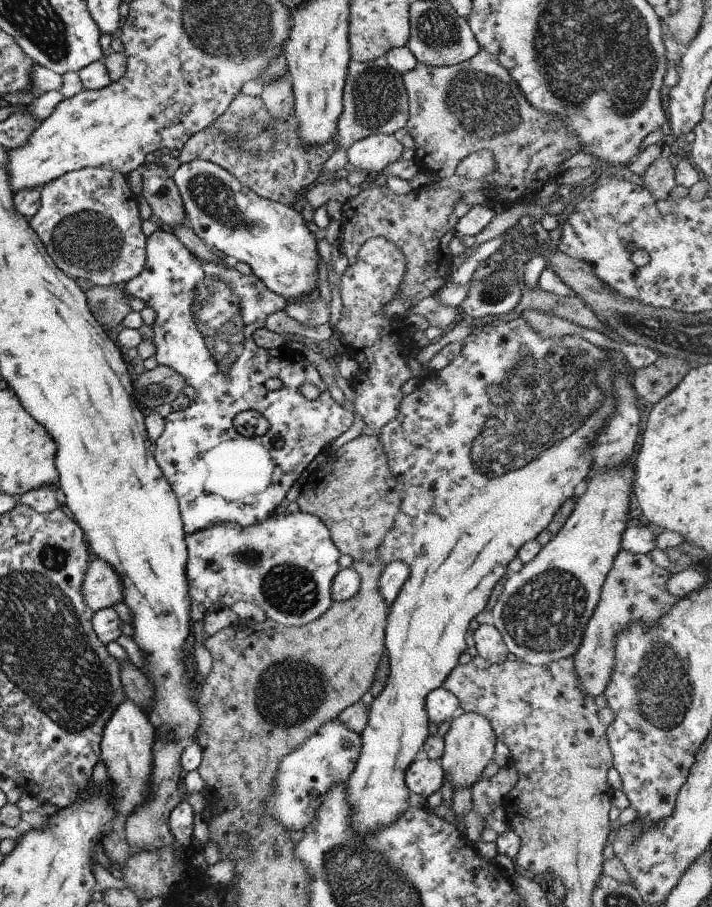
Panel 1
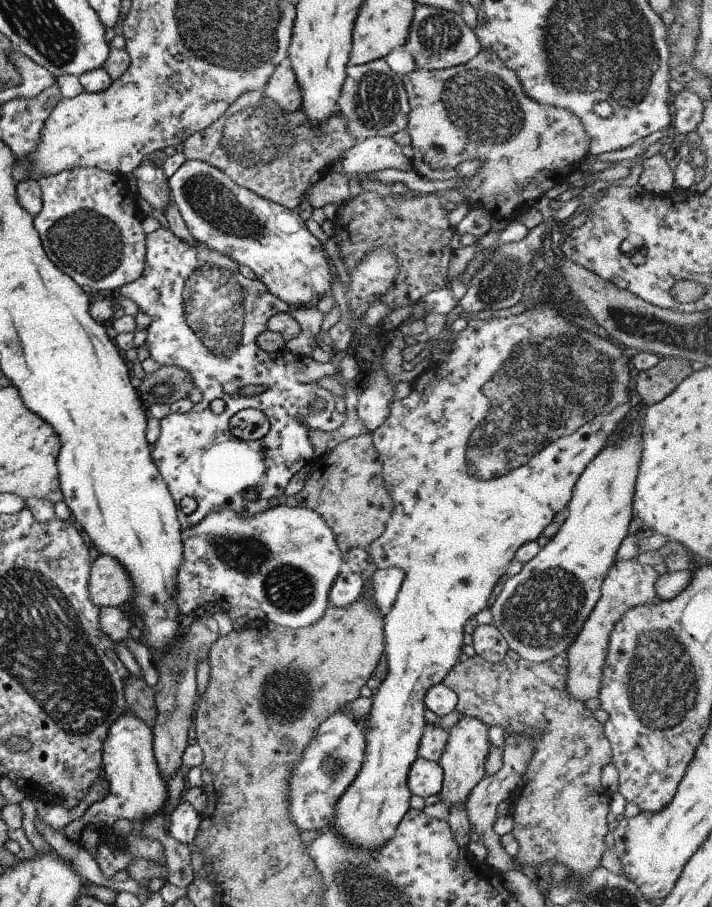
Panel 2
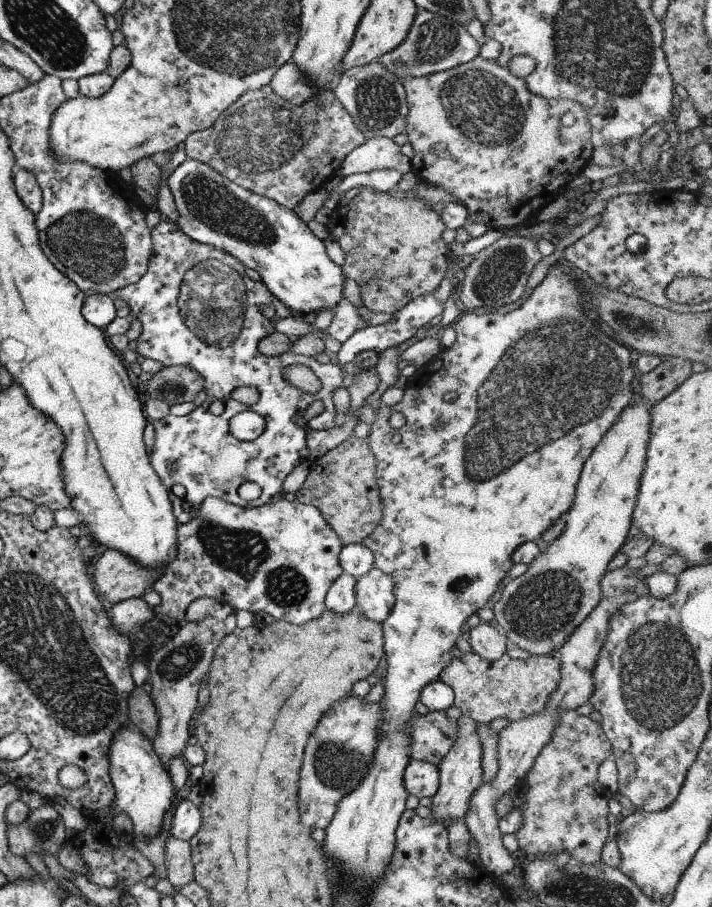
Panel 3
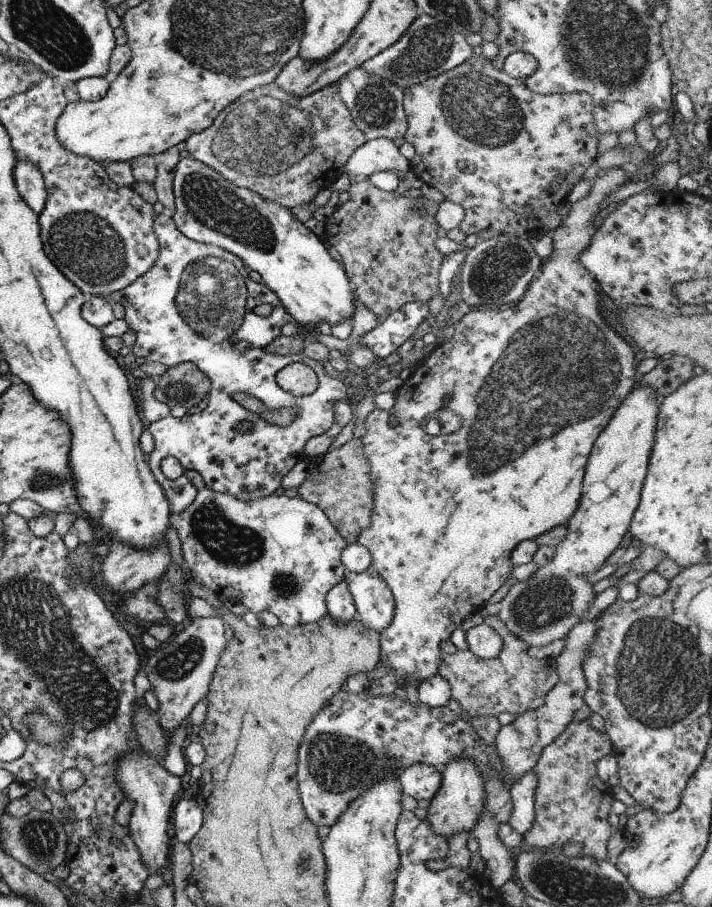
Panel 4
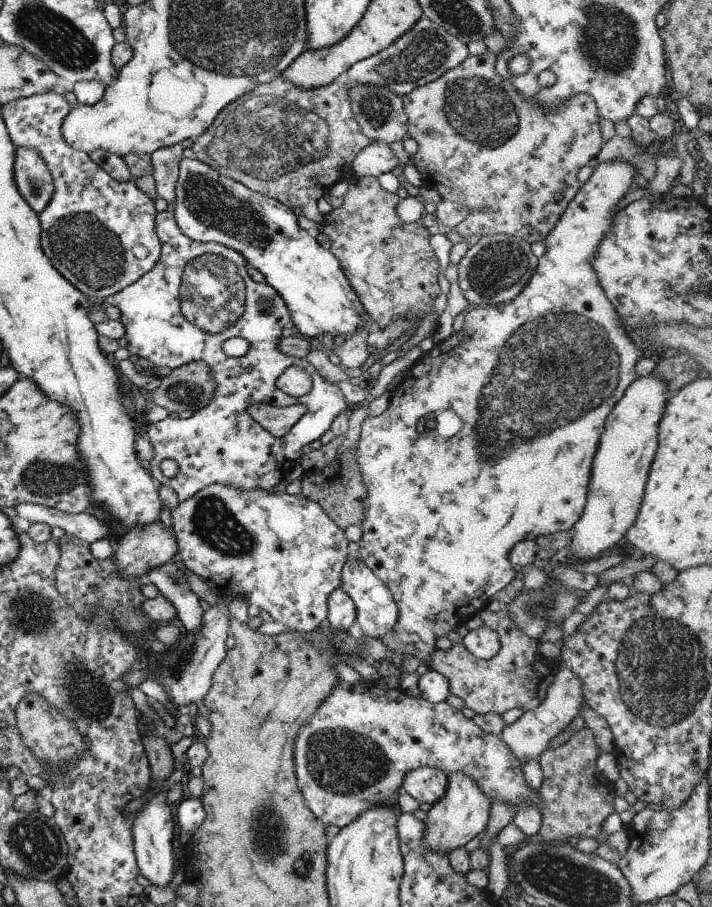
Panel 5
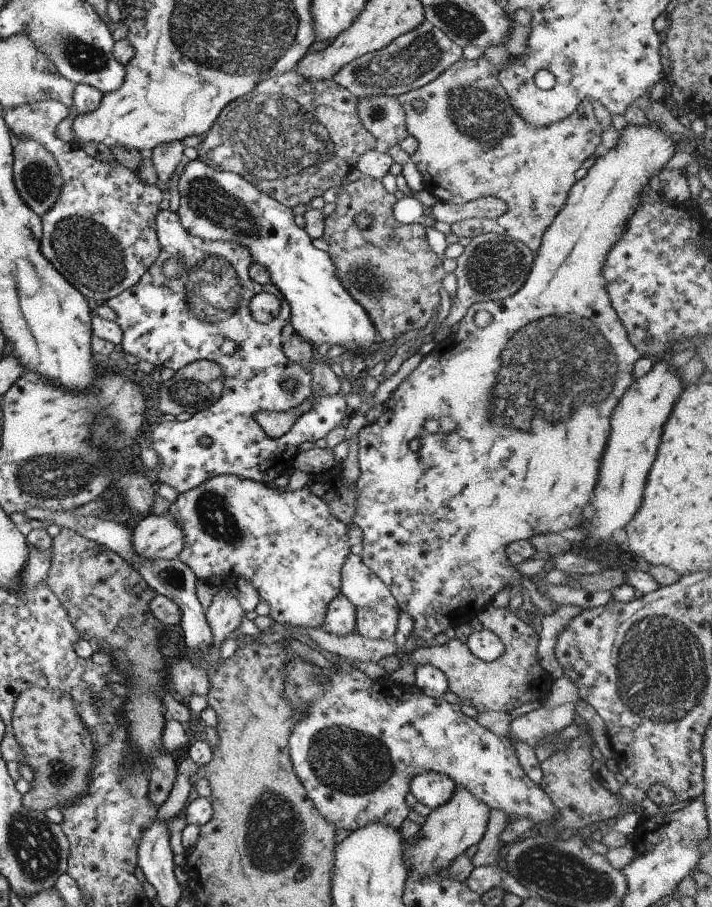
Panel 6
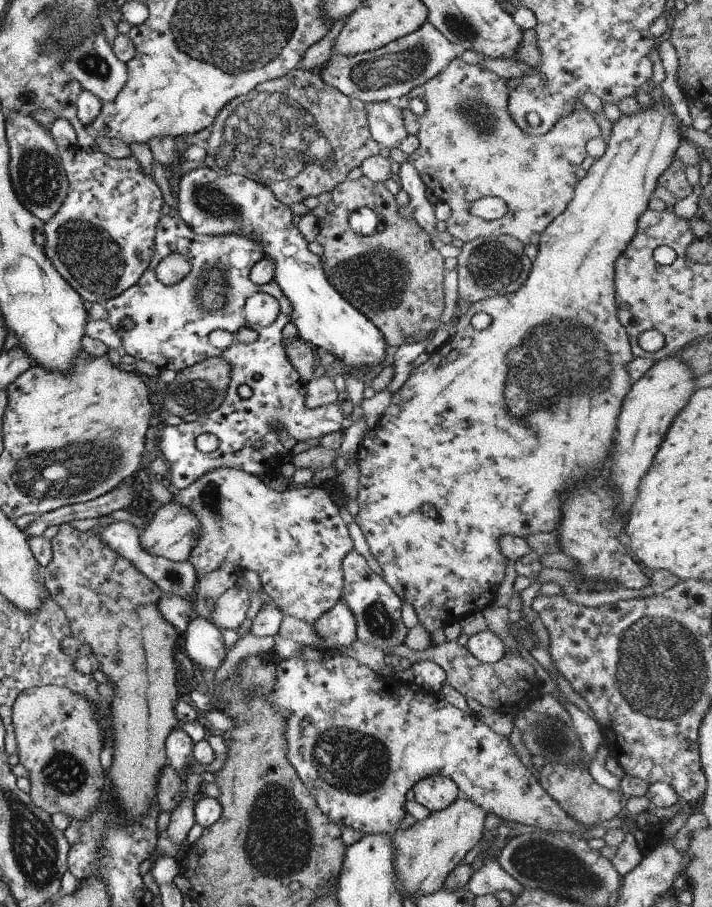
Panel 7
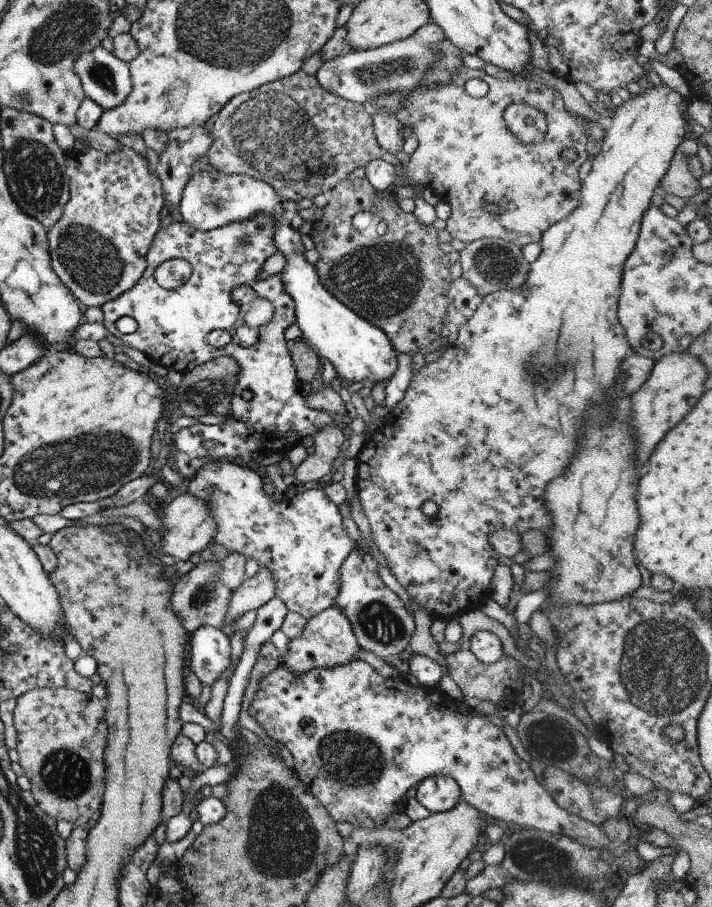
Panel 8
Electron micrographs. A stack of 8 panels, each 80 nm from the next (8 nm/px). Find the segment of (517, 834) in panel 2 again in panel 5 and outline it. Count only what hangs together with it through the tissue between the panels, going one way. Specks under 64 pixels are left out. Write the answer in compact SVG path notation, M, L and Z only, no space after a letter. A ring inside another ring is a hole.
M501 607L497 612L482 608L479 617L483 627L498 634L500 647L492 659L475 658L462 643L457 642L446 650L434 648L428 658L428 666L425 667L441 673L448 680L450 694L461 698L464 706L471 708L475 715L488 712L501 715L511 708L527 711L536 707L545 698L545 688L550 686L555 675L533 657L531 652L535 649L534 642L517 628L505 608ZM586 727L575 732L561 746L543 751L537 758L542 772L541 784L537 788L542 800L539 841L573 842L589 836L598 842L593 853L603 860L614 863L622 857L617 850L606 843L606 834L601 834L601 822L613 810L613 798L595 781L594 762L601 753L593 741L593 733Z

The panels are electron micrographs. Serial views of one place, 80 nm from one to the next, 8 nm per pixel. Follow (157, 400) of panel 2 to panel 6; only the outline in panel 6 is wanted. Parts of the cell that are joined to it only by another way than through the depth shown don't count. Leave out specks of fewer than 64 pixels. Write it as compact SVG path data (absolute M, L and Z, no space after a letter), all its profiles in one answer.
M201 359L180 367L171 378L162 383L158 406L156 406L159 416L170 415L172 417L181 412L192 415L209 409L212 403L219 400L224 387L224 374L215 361Z

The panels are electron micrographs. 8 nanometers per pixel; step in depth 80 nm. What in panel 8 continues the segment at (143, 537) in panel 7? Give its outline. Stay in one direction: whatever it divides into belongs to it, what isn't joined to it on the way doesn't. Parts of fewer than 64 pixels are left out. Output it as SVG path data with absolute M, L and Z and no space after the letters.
M187 490L163 508L163 515L161 519L165 535L160 538L161 546L165 555L172 556L179 566L187 565L191 554L205 549L217 532L216 522L210 513L210 506L205 500L197 498Z

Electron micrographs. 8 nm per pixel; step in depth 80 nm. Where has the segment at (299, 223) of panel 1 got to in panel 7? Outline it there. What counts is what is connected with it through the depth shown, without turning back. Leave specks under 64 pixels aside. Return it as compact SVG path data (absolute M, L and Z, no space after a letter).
M205 168L192 169L178 180L177 216L198 235L238 235L253 237L262 244L265 258L274 262L273 280L291 304L291 320L297 336L320 353L328 352L345 367L367 371L385 358L383 335L370 320L353 308L327 282L320 257L307 250L299 229L293 226L291 211L258 182L237 173L220 174Z

